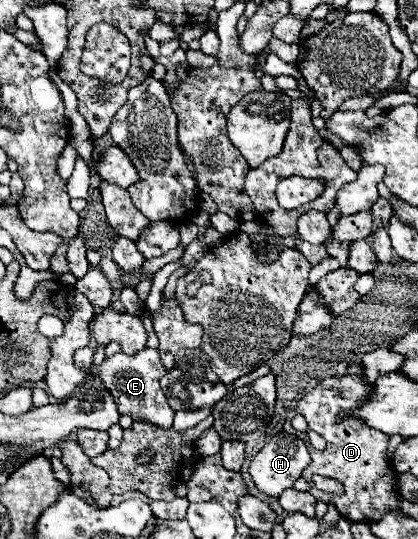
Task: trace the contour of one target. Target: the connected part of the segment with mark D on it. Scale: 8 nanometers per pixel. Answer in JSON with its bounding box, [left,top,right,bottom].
[283,375,399,523]

